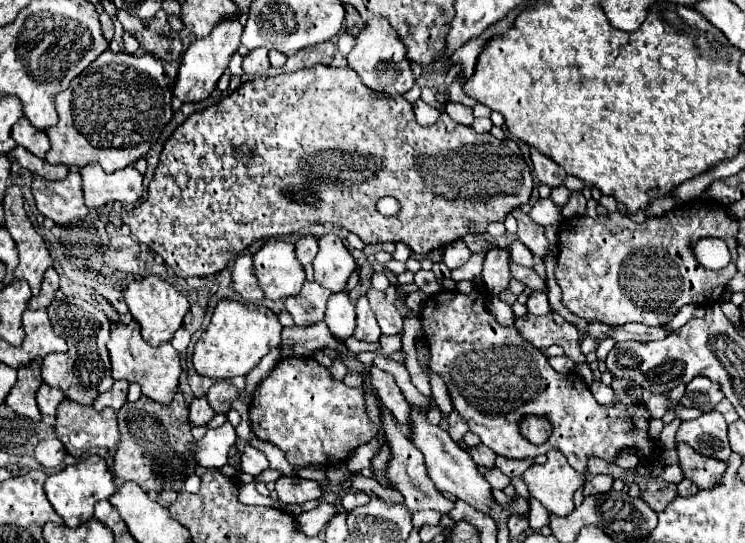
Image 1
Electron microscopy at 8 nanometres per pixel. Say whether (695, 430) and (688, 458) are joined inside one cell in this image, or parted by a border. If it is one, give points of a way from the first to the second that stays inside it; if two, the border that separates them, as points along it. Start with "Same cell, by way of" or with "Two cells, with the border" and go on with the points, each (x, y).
Two cells, with the border (677, 444), (687, 444), (687, 446), (690, 446), (691, 448), (693, 448), (693, 450), (695, 450), (695, 452), (698, 452), (703, 456), (728, 462)

